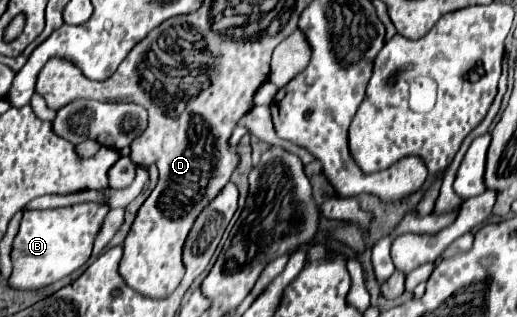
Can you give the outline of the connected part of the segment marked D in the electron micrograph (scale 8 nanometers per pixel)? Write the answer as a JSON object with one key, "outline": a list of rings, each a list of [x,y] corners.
{"outline":[[[169,20],[161,26],[136,44],[119,64],[117,72],[103,82],[87,80],[69,60],[49,60],[39,74],[39,94],[53,110],[73,100],[89,98],[101,102],[133,102],[149,112],[149,126],[131,142],[130,158],[136,166],[155,164],[159,168],[159,184],[135,216],[123,242],[125,254],[119,268],[125,282],[149,298],[167,298],[181,284],[185,276],[181,262],[183,242],[199,210],[207,206],[209,198],[219,194],[239,162],[237,154],[229,152],[227,140],[239,118],[253,108],[253,94],[267,80],[271,52],[281,42],[281,36],[275,36],[241,42],[241,48],[227,46],[227,60],[205,64],[205,82],[199,92],[187,100],[187,108],[179,108],[179,90],[167,72],[169,64],[159,62],[159,56],[153,54],[157,40],[167,36],[167,28],[175,28],[177,24]]]}

